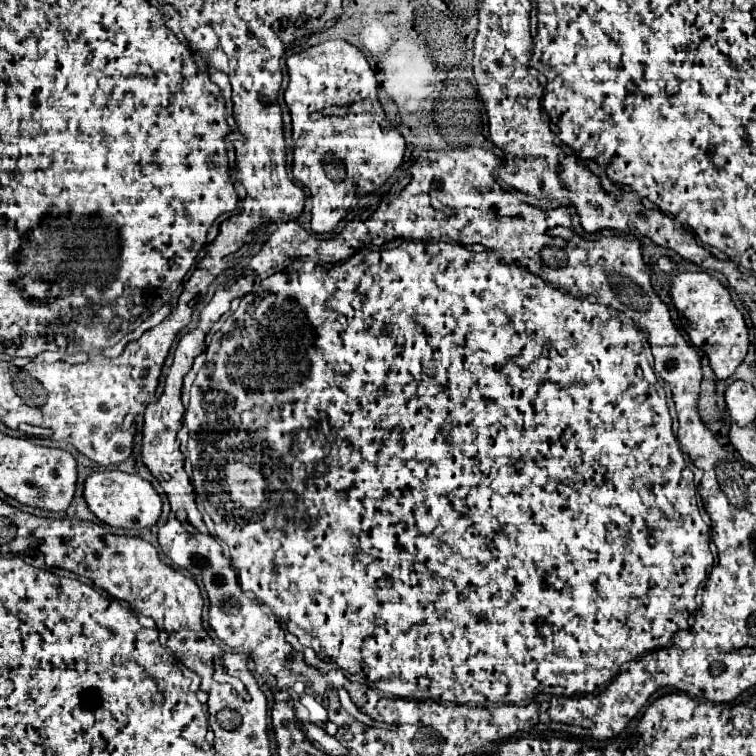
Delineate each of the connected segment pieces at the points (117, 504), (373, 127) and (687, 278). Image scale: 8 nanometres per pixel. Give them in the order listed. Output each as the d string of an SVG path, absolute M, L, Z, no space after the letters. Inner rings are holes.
M93 471L83 487L89 509L107 525L123 529L141 529L155 525L161 515L161 497L147 479L123 471Z
M343 39L313 45L299 55L287 57L289 87L285 103L293 119L293 165L291 173L311 191L311 229L329 233L357 207L359 197L379 189L403 163L405 139L387 121L377 99L377 81L365 55ZM357 99L371 103L369 111L347 113L343 117L321 115L331 105L351 105Z
M695 271L695 273L679 273L671 277L669 295L673 305L677 307L679 315L685 321L685 333L689 335L691 343L699 347L711 363L711 369L719 379L727 379L733 375L737 365L745 359L749 349L749 331L745 325L743 315L735 307L729 291L709 273Z

